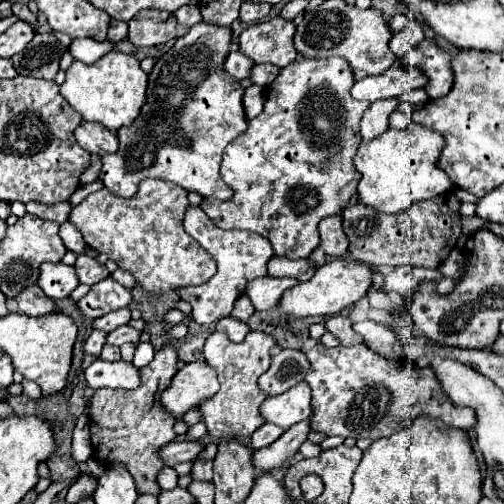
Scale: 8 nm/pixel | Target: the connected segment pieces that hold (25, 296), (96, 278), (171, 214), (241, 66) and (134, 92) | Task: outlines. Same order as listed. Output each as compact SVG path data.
M38 284L22 290L16 296L16 300L18 300L18 312L22 312L22 314L44 316L44 314L52 314L56 310L56 302L52 298L48 298Z
M86 254L78 256L74 268L76 268L78 280L82 284L88 284L88 286L92 286L92 284L96 284L96 282L100 282L100 280L110 276L110 272L108 272L108 268L104 264L100 264L96 258L90 258Z
M144 180L134 198L120 198L108 192L106 188L102 188L90 194L82 204L74 206L68 220L82 232L84 242L90 248L96 248L98 252L108 254L108 258L112 258L120 268L132 272L136 282L140 282L148 294L174 292L182 286L204 284L216 274L216 262L182 226L184 212L188 208L186 194L188 192L184 192L182 186L176 186L174 182L164 182L164 180Z
M240 51L230 52L230 56L224 62L225 70L236 80L249 78L250 70L256 64L244 56Z
M108 52L94 64L72 62L66 70L66 80L60 86L62 96L70 102L74 110L82 114L88 122L100 122L110 130L118 130L122 126L130 126L144 106L148 88L148 74L140 68L140 62L124 52Z

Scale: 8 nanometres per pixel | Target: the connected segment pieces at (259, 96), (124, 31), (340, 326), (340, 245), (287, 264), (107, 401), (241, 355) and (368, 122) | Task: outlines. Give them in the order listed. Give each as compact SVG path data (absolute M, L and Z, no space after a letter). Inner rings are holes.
M260 86L246 88L246 94L244 94L244 110L246 110L248 120L256 118L262 112L262 108L264 108L264 94L266 92Z
M110 20L110 28L108 28L108 40L110 42L120 42L128 36L128 26L122 20Z
M332 316L330 320L326 320L326 330L332 332L340 340L340 344L344 344L344 346L354 346L354 344L364 342L362 336L354 332L352 322L344 316Z
M328 216L320 222L320 248L332 256L342 258L348 254L348 238L342 230L342 216Z
M274 256L268 262L268 274L270 276L298 276L306 272L308 268L316 268L312 260L288 260L284 256Z
M166 344L156 352L154 360L140 370L142 386L136 390L96 390L92 396L92 412L90 412L90 432L94 458L100 460L106 468L112 464L122 464L132 474L136 482L136 490L140 494L160 494L160 486L156 482L158 472L166 466L160 458L160 450L170 444L178 434L174 432L176 418L168 414L160 406L160 394L170 386L174 374L178 370L176 350Z
M252 330L248 336L236 344L222 332L212 332L204 346L206 362L216 368L220 392L214 394L208 402L200 404L202 420L208 426L208 434L216 440L222 438L234 438L234 436L250 436L254 430L258 430L264 424L264 418L260 416L260 404L268 398L264 390L258 386L258 378L268 370L272 348L276 348L276 338L272 334Z
M388 98L388 100L376 100L368 106L368 110L362 116L362 138L372 140L378 134L382 134L388 128L388 118L398 106L398 98Z

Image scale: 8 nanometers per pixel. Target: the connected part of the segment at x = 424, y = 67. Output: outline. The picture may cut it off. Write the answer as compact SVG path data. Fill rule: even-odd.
M424 38L402 60L428 74L428 84L424 86L428 98L440 98L450 92L454 84L454 74L450 66L452 56L438 48L434 40Z

